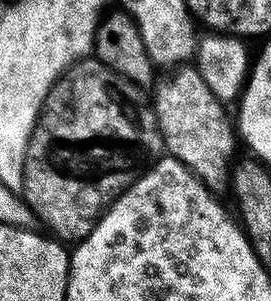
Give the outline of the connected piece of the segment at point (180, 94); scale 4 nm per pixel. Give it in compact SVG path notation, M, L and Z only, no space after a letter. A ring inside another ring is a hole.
M179 66L172 76L158 81L153 88L153 107L159 119L159 135L166 151L180 160L187 169L198 176L204 184L226 185L233 167L237 132L227 121L224 101L219 100L209 90L205 78L201 78L198 67ZM191 67L191 68L187 68ZM155 92L155 96L154 96ZM232 155L232 156L231 156Z

